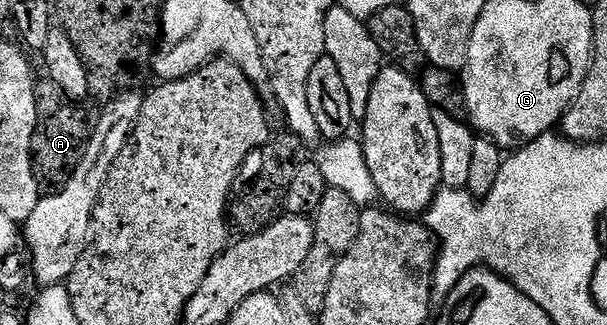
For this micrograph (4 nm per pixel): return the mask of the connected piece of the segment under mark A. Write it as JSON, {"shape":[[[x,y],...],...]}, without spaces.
{"shape":[[[48,77],[38,78],[33,88],[35,93],[35,109],[37,110],[37,124],[31,141],[33,154],[33,172],[37,174],[38,184],[45,189],[60,189],[67,185],[67,181],[75,173],[79,161],[83,161],[85,150],[89,144],[91,123],[85,120],[78,104],[55,85],[55,81]]]}

